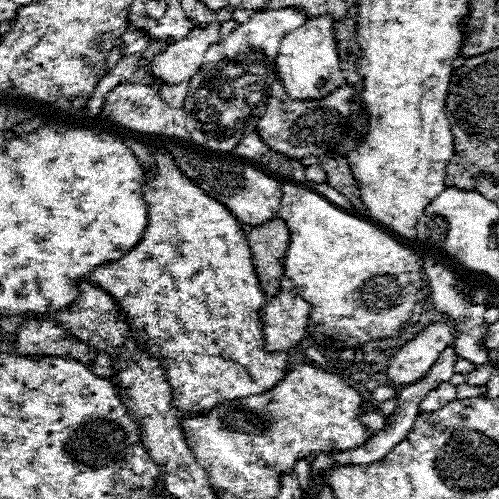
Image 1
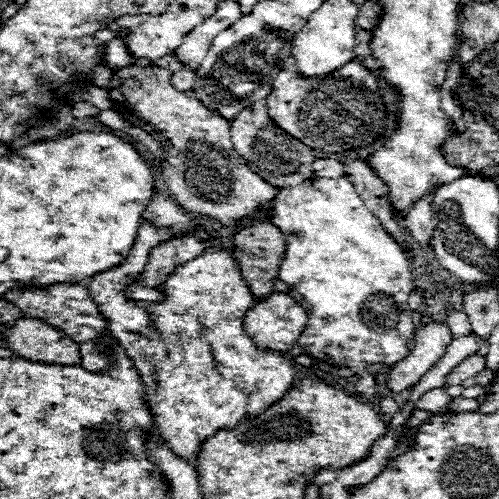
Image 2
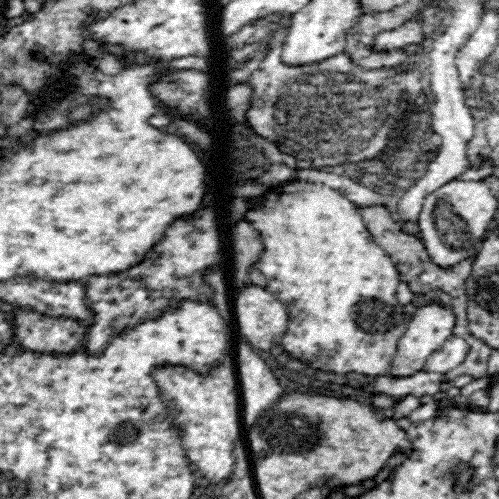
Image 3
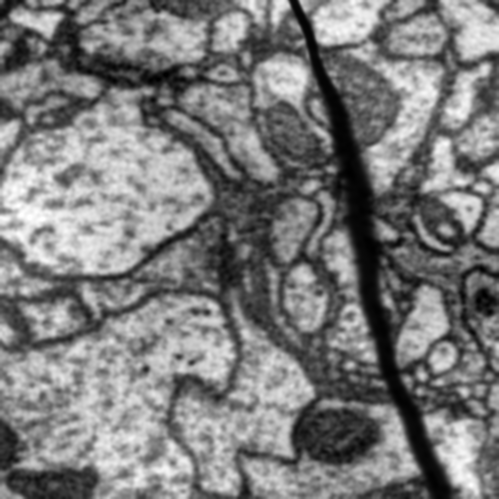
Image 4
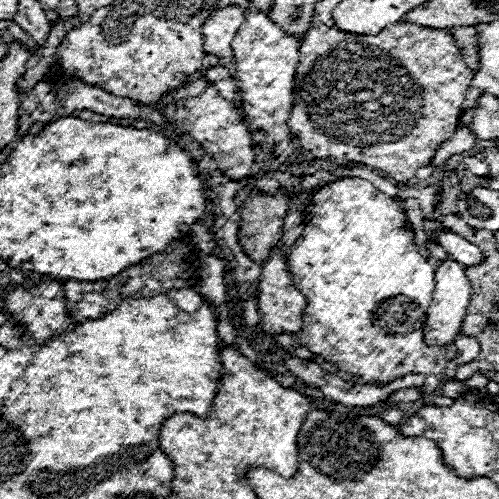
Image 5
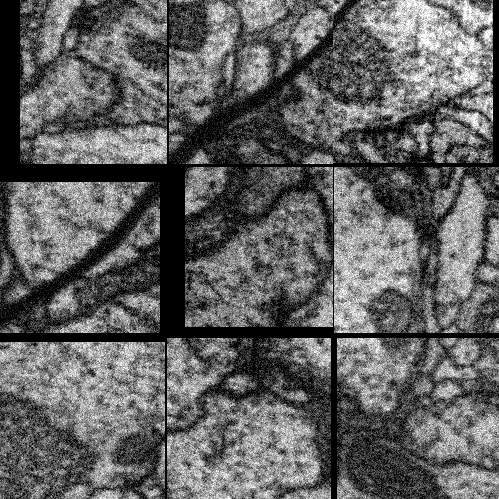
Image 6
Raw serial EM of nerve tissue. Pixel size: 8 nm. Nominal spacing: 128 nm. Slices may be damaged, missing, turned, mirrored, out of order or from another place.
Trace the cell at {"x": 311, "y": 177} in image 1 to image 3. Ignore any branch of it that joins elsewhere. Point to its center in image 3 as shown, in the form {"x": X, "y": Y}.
{"x": 361, "y": 196}

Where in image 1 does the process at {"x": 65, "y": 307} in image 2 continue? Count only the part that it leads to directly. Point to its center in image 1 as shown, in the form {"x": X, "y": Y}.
{"x": 140, "y": 382}

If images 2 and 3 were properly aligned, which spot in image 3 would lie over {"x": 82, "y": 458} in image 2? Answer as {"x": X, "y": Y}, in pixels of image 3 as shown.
{"x": 92, "y": 456}

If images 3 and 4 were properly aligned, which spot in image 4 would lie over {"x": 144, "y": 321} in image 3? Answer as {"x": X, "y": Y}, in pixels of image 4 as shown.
{"x": 149, "y": 318}

